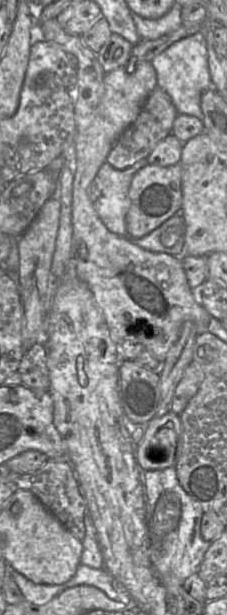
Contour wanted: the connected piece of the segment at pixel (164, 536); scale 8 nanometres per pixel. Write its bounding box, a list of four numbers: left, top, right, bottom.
[143,467,211,595]

